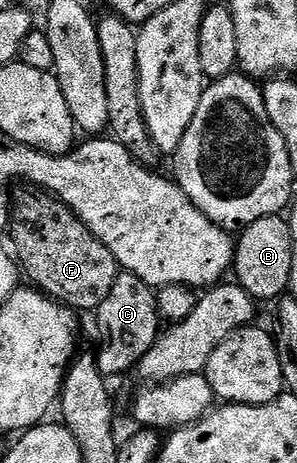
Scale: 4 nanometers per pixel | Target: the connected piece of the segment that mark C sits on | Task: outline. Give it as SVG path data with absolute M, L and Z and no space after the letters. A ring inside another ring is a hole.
M120 271L109 298L101 302L99 316L99 349L94 349L97 369L103 377L123 376L141 362L141 358L159 337L161 321L157 310L156 289L149 287L137 274Z

